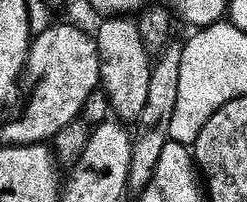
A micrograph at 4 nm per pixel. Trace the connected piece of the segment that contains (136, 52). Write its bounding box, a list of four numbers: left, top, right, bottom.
[94,16,153,120]

